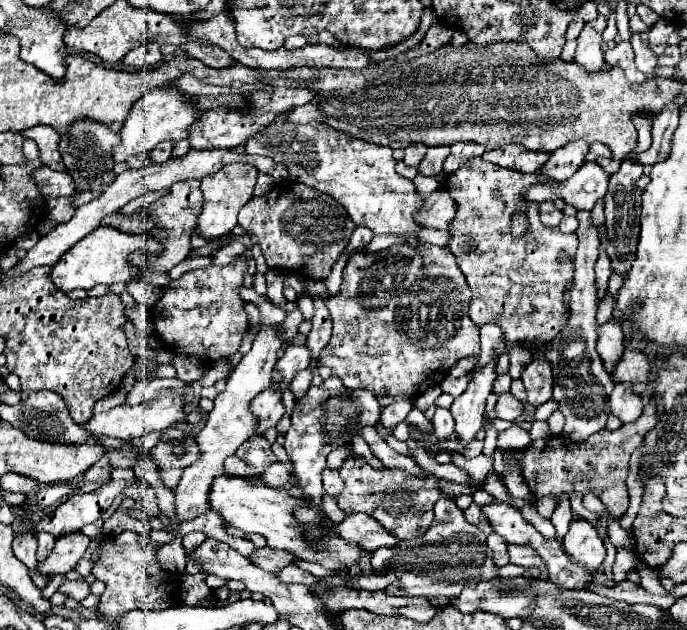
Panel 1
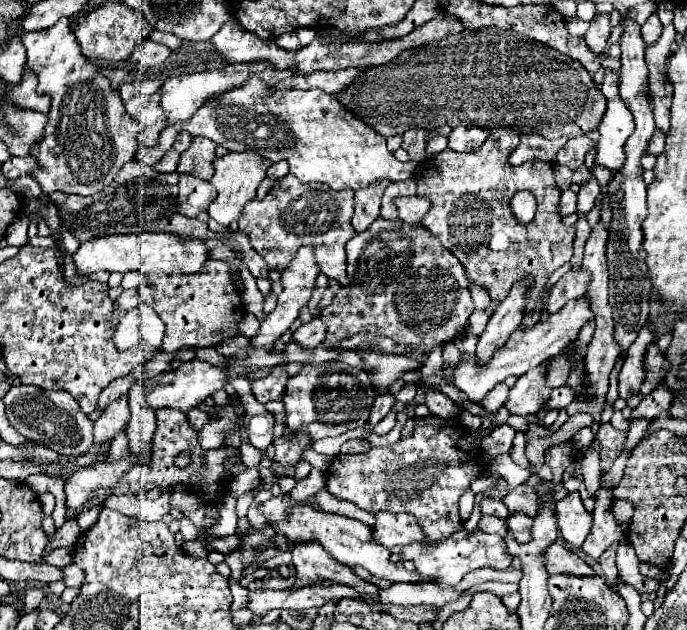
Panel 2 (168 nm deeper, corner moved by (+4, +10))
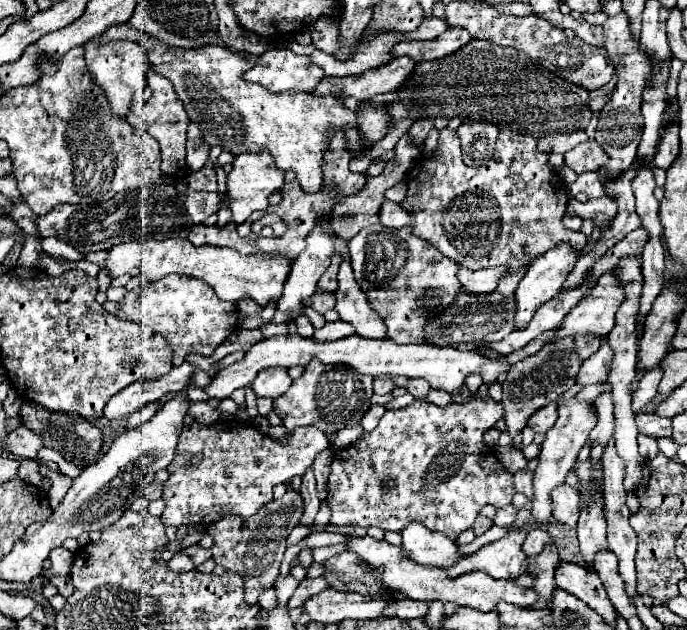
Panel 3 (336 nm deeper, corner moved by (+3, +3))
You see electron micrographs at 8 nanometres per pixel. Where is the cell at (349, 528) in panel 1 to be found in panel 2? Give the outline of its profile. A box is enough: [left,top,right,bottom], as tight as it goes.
[372,512,424,548]

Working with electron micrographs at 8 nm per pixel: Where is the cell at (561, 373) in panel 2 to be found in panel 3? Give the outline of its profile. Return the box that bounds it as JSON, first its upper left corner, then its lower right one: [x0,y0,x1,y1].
[577,341,613,387]

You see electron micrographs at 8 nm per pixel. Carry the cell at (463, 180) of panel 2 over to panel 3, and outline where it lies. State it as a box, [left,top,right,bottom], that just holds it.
[401,129,587,273]

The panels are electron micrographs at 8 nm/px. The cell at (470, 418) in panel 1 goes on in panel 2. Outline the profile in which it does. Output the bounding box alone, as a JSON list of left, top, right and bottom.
[476,280,526,364]

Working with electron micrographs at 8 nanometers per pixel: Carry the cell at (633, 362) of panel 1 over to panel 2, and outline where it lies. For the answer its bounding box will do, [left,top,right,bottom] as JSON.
[642,344,668,396]

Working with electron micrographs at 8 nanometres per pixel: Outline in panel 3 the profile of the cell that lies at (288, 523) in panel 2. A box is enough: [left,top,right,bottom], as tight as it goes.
[347,537,535,611]

